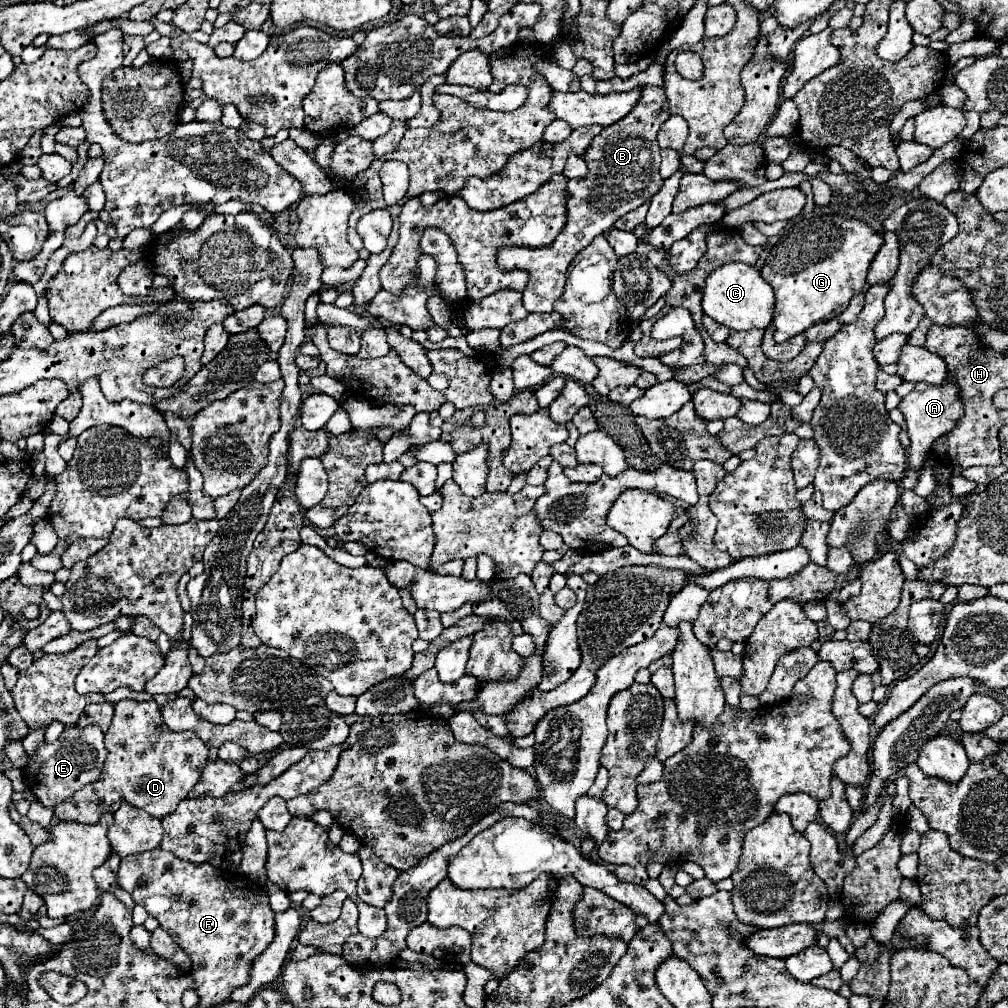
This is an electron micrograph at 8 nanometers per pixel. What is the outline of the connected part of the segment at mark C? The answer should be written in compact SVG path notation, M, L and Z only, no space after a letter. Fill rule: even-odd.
M730 262L708 274L704 296L702 296L704 314L712 320L728 326L730 330L750 330L766 328L772 322L774 312L774 290L760 272L744 262Z

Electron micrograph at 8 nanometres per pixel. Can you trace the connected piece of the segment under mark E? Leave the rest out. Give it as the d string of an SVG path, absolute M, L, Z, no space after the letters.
M66 726L58 740L54 742L42 742L34 756L28 758L28 766L24 768L24 776L28 780L30 790L40 792L40 802L48 808L54 808L58 802L68 800L76 790L80 790L86 784L92 784L98 780L102 766L106 758L104 748L104 734L96 726Z

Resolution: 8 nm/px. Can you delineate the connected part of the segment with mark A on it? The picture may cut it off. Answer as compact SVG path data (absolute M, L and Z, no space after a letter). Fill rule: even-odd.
M920 382L920 384L916 384L916 388L908 396L902 398L898 410L904 414L904 418L908 422L908 436L910 436L910 442L912 442L912 446L908 448L910 468L904 476L904 480L900 480L900 486L904 490L912 490L916 486L918 468L922 466L922 462L924 462L930 446L934 444L934 440L938 440L940 436L950 432L958 424L958 420L964 416L964 408L962 408L962 402L960 402L960 388L952 382L944 382L944 384L938 384L938 386Z

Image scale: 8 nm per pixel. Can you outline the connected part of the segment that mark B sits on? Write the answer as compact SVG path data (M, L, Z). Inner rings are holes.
M644 86L642 98L636 108L622 120L604 128L584 152L588 176L580 180L568 180L566 196L566 226L550 246L526 248L526 246L500 246L496 264L502 272L526 270L530 282L522 292L522 302L528 312L552 312L554 302L560 298L566 284L566 270L574 256L586 248L598 234L608 232L614 222L630 210L650 202L662 188L658 174L660 150L656 144L656 132L670 116L668 100L660 86Z

